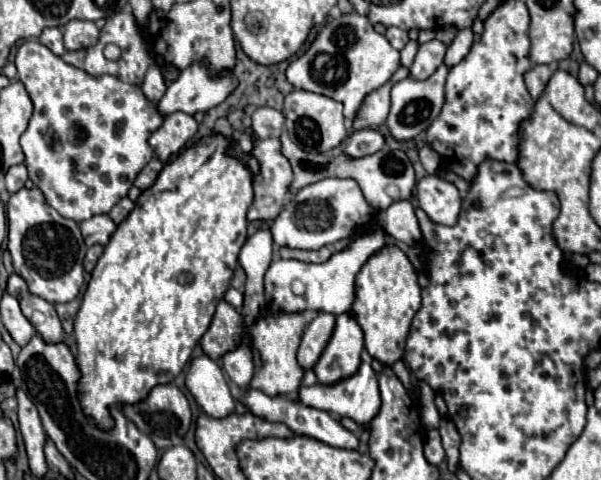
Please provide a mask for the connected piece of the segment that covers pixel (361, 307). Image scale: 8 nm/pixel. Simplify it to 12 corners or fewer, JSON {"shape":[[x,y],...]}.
{"shape":[[389,242],[363,264],[351,314],[381,364],[401,360],[421,308],[413,264]]}

